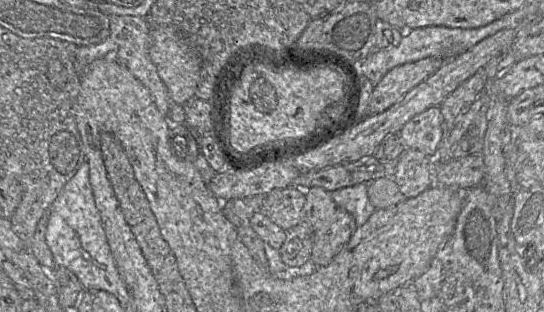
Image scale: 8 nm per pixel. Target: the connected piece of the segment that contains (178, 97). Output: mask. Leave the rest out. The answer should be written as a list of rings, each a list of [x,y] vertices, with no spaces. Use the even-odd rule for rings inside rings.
[[[168,26],[151,27],[149,29],[149,54],[173,103],[184,105],[195,97],[200,78],[201,58],[196,49],[183,39],[175,28]]]

